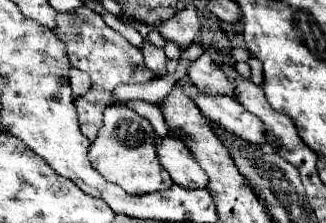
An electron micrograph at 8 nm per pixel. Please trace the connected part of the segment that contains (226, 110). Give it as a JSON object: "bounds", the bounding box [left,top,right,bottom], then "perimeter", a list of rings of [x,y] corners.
{"bounds":[196,93,266,145],"perimeter":[[[200,93],[196,97],[198,109],[204,113],[206,119],[218,121],[222,127],[232,131],[234,135],[246,139],[248,143],[264,145],[266,135],[264,135],[264,123],[256,119],[256,115],[244,111],[240,103],[236,103],[230,97],[212,97],[208,93]]]}

